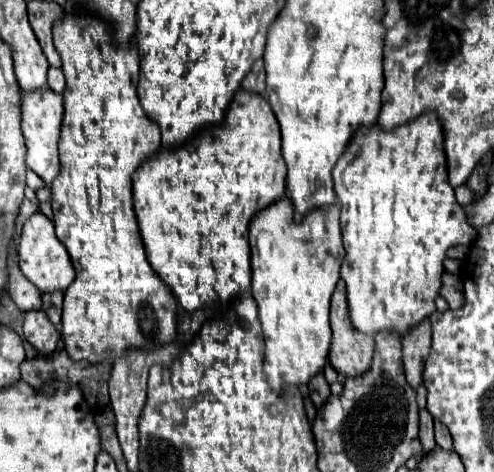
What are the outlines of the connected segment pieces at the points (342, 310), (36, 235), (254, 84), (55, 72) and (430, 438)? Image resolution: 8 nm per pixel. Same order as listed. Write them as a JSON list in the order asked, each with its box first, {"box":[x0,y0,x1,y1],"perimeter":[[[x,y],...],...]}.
[{"box":[330,279,374,375],"perimeter":[[[340,279],[336,291],[332,295],[330,307],[330,327],[332,327],[332,343],[330,343],[330,365],[342,375],[360,375],[368,369],[370,357],[374,351],[374,337],[364,335],[352,327],[348,315],[346,301],[346,285]]]},{"box":[18,211,74,293],"perimeter":[[[36,211],[22,227],[22,235],[18,241],[18,257],[20,257],[20,269],[24,277],[28,277],[42,293],[52,291],[64,291],[74,281],[74,267],[70,261],[70,255],[66,247],[60,243],[54,231],[54,223],[42,213]]]},{"box":[242,59,266,95],"perimeter":[[[262,59],[254,61],[250,73],[242,79],[242,87],[248,91],[254,91],[254,93],[260,93],[260,95],[266,93],[266,71],[264,71]]]},{"box":[48,67,64,93],"perimeter":[[[50,67],[48,69],[48,85],[56,93],[62,93],[64,91],[64,73],[62,73],[62,69],[56,69],[56,67]]]},{"box":[420,409,434,453],"perimeter":[[[420,409],[420,441],[424,445],[424,453],[434,449],[434,429],[432,429],[432,415],[426,409]]]}]

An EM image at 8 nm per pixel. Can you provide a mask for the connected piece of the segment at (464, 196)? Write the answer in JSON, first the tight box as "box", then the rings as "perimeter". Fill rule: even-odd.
{"box":[455,184,474,207],"perimeter":[[[466,184],[455,189],[455,196],[458,203],[460,203],[463,207],[471,204],[474,200],[473,193]]]}

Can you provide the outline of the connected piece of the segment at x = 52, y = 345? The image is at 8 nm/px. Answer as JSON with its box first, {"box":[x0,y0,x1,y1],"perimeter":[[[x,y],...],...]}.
{"box":[24,311,60,353],"perimeter":[[[26,311],[24,315],[24,337],[38,353],[54,353],[60,339],[58,329],[50,323],[44,311]]]}

